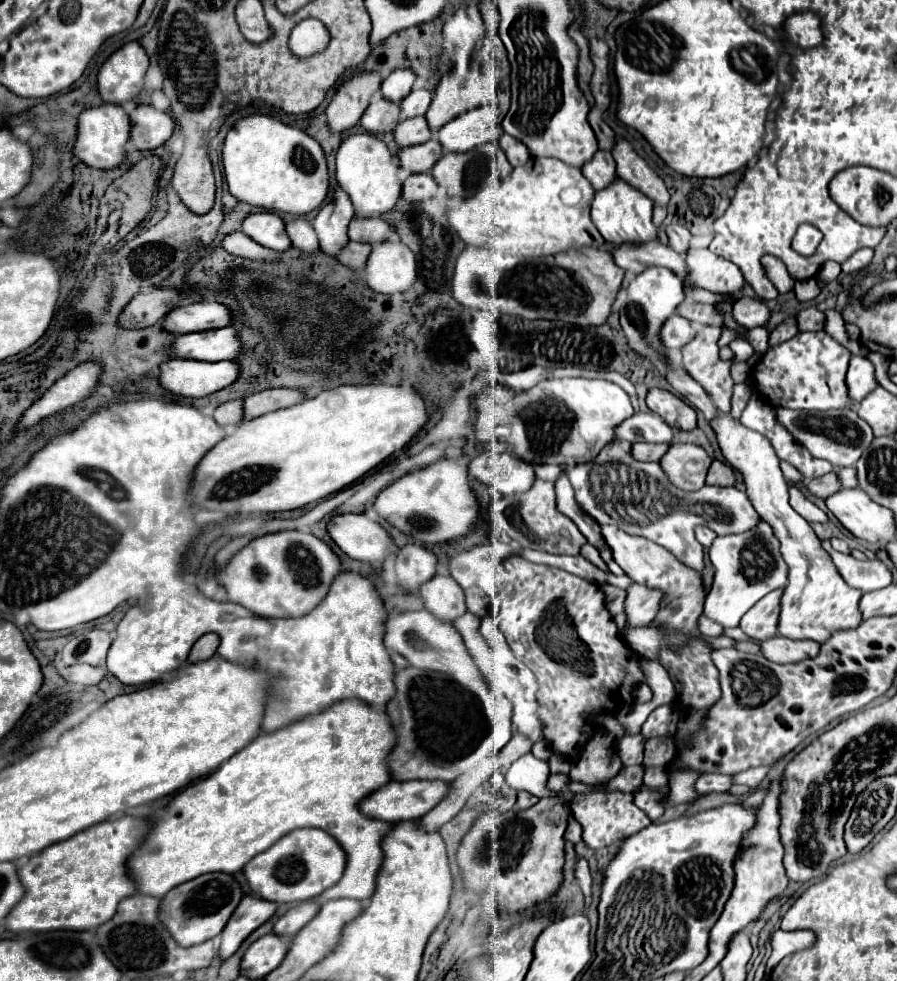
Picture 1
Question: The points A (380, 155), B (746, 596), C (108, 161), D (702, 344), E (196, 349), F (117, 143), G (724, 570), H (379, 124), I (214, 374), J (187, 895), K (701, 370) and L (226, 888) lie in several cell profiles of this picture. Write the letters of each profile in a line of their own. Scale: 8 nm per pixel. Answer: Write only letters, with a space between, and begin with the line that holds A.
A
B G
C F
D K
E
H
I
J L

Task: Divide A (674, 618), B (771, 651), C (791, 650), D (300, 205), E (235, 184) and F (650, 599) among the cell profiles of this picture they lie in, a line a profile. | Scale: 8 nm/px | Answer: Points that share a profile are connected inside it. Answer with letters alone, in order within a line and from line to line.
A
B C
D E
F

